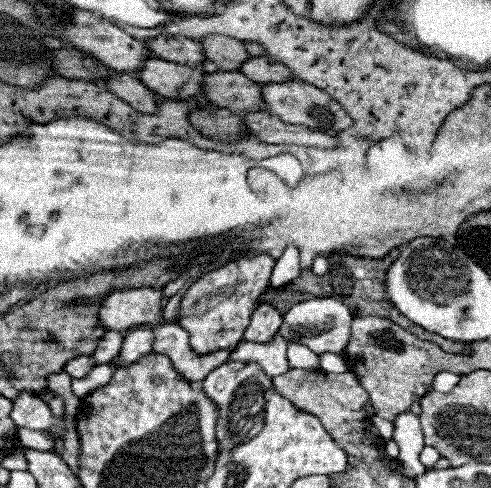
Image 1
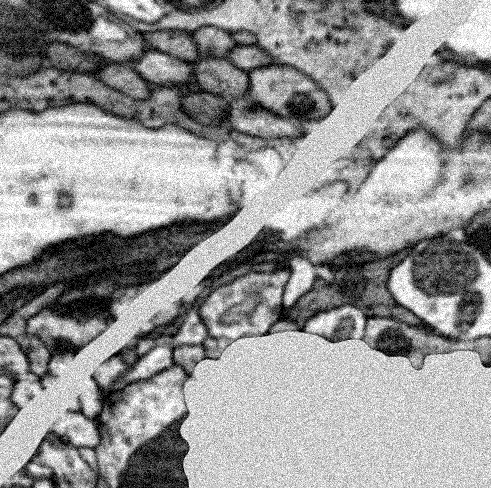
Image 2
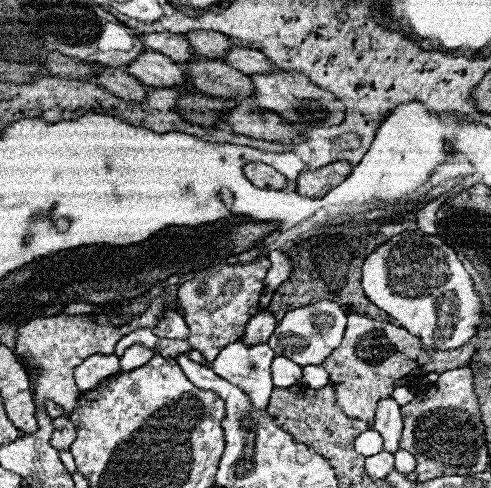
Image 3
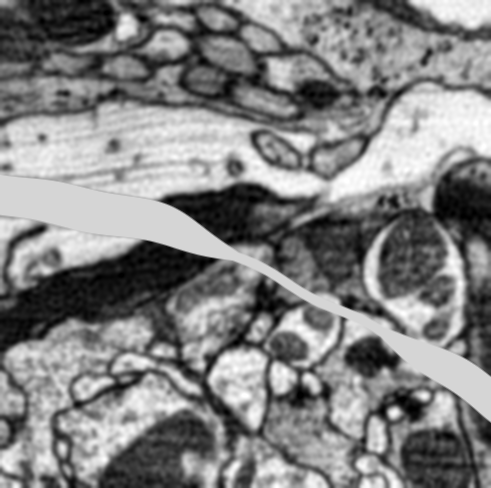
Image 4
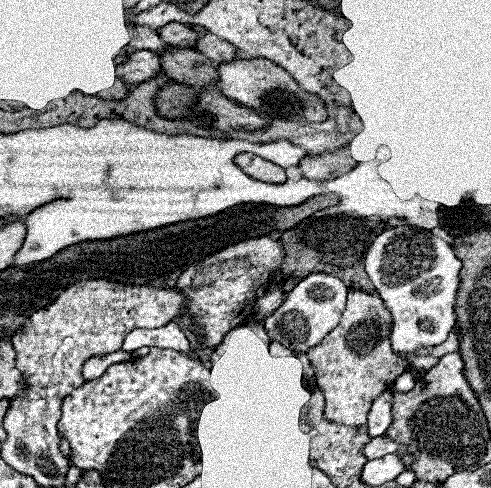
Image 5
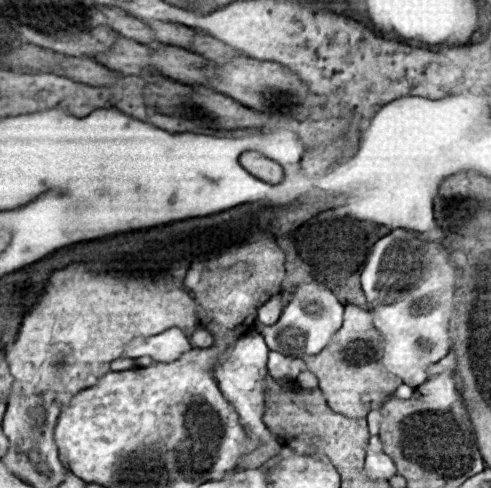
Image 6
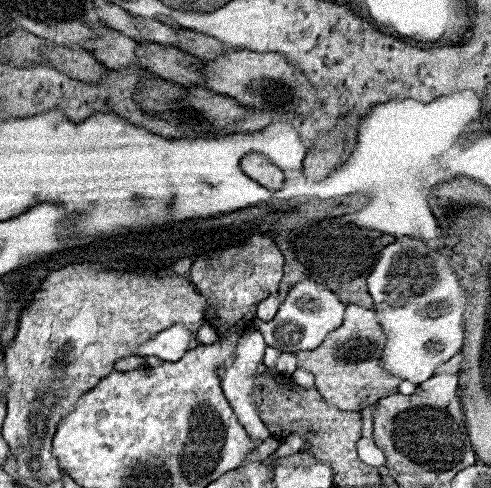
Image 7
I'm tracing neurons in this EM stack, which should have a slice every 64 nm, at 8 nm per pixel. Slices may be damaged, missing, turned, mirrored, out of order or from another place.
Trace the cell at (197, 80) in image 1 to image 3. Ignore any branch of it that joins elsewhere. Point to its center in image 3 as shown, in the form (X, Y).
(153, 69)

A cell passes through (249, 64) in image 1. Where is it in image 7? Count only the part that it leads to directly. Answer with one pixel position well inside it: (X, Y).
(193, 44)

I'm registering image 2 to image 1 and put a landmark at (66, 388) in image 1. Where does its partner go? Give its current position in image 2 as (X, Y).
(89, 391)

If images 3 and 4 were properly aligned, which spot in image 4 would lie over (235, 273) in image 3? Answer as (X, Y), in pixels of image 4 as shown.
(227, 274)

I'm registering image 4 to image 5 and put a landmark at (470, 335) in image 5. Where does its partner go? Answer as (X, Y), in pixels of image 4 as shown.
(473, 342)

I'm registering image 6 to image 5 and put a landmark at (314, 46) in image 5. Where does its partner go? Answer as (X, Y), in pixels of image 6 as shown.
(329, 49)

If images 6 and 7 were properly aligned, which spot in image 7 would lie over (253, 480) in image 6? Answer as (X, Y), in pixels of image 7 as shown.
(252, 479)

